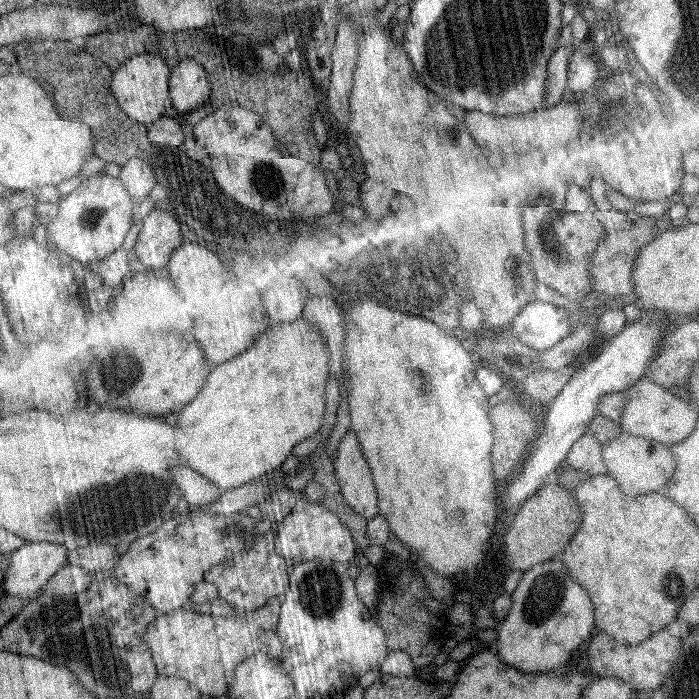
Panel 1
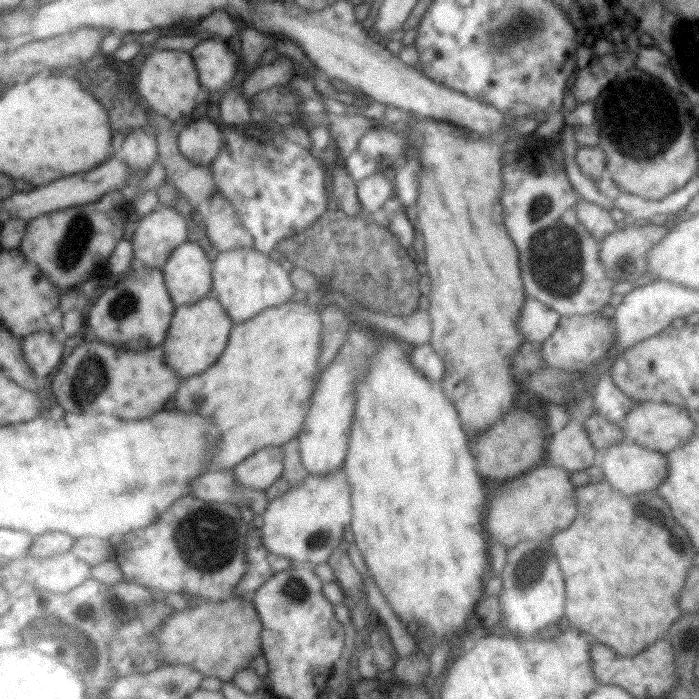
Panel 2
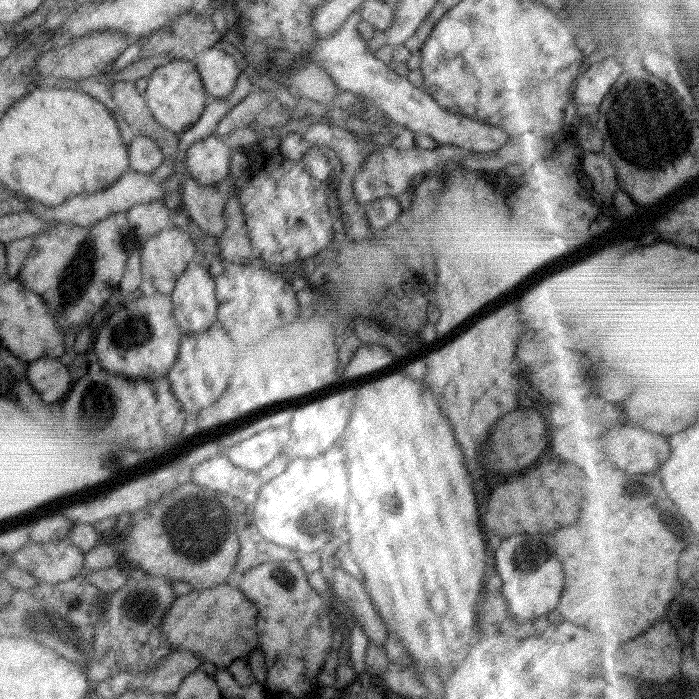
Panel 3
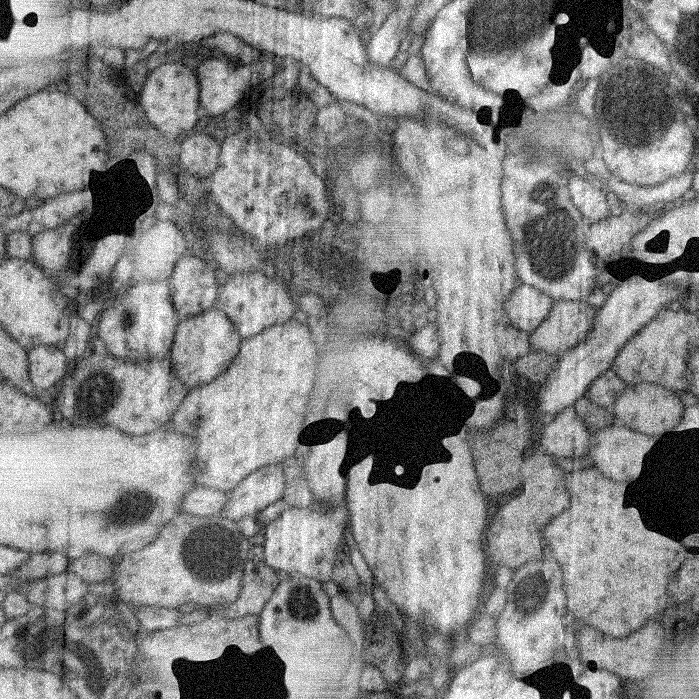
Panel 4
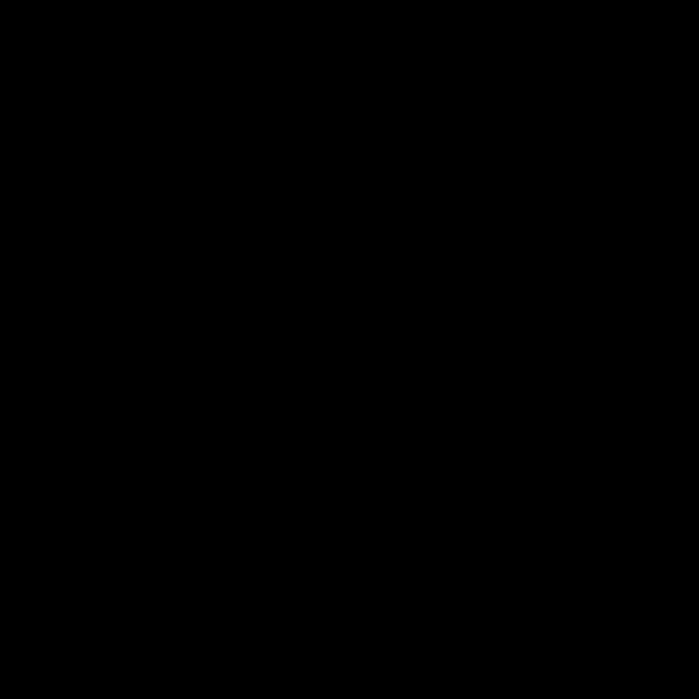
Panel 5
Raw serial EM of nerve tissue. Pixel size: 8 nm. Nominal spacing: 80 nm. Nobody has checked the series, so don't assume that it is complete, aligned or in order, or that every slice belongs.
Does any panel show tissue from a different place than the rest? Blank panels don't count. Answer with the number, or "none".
none

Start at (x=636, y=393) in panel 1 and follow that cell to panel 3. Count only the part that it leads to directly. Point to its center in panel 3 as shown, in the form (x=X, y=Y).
(x=665, y=409)

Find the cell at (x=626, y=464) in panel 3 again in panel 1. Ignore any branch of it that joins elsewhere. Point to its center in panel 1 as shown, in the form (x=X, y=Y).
(x=638, y=466)

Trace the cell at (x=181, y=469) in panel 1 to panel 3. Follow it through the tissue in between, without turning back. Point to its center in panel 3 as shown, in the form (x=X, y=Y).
(x=220, y=474)

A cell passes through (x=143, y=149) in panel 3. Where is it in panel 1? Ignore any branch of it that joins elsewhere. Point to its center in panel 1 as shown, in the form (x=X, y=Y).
(x=138, y=176)

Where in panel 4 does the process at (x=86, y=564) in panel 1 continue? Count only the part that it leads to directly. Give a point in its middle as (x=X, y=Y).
(x=95, y=569)

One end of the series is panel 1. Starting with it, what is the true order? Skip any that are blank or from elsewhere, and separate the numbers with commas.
1, 4, 2, 3

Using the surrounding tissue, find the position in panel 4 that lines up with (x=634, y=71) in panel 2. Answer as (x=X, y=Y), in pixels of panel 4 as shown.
(x=631, y=56)

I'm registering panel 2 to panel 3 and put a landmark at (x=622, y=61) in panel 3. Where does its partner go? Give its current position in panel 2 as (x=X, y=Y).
(x=617, y=59)

